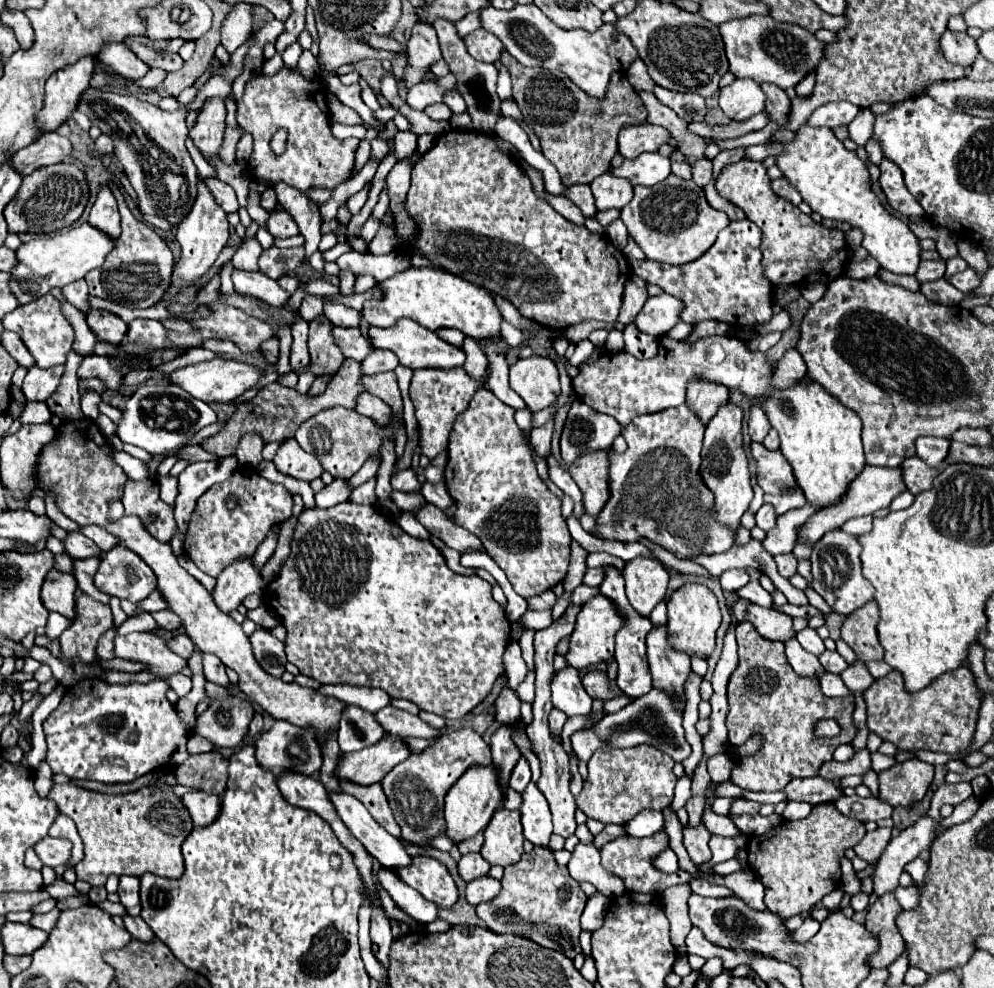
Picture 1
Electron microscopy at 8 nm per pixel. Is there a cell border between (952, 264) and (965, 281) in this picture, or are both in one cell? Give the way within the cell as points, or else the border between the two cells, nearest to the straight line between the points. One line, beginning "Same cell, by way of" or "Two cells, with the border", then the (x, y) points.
Two cells, with the border (949, 281), (950, 277), (953, 277), (954, 275), (961, 273), (962, 271), (966, 271), (966, 269), (968, 269), (969, 266)

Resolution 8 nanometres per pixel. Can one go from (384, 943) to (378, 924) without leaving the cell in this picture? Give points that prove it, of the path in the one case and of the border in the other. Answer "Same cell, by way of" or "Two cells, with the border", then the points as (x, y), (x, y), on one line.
Same cell, by way of (384, 933)

